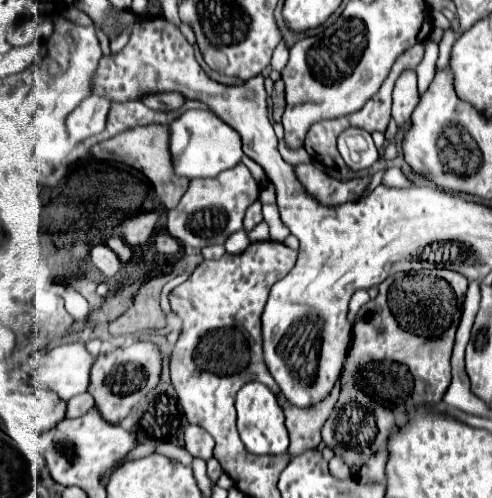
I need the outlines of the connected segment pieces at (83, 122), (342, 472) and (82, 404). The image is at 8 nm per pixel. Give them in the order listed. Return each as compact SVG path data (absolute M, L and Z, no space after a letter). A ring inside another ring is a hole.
M88 96L76 110L72 110L66 118L66 130L70 140L76 144L100 134L106 126L106 114L110 110L110 102L100 96Z
M334 456L334 458L330 460L330 470L332 470L332 474L334 474L334 476L338 476L338 478L354 476L354 474L352 474L352 470L350 470L350 466L348 466L340 456Z
M84 392L80 396L74 396L74 400L68 402L68 416L70 416L70 420L74 420L74 418L84 416L92 408L94 408L94 400L92 400L92 396L88 392Z

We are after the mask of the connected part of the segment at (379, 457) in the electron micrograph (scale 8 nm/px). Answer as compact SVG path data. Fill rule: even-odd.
M382 448L380 452L376 452L376 456L370 456L368 464L362 466L362 470L358 472L360 480L362 482L368 482L368 480L382 482L386 478L386 462L388 462L388 450Z

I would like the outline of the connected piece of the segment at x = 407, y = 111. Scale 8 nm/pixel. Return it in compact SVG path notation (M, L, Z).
M412 70L402 72L402 76L396 80L392 96L394 96L392 118L402 128L410 120L412 112L416 110L416 106L420 102L420 94L418 94L418 86L416 86L416 72L412 72Z

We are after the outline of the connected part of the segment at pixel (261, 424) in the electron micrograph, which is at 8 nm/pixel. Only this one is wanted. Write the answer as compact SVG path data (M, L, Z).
M254 382L254 384L246 384L244 388L240 388L238 398L236 398L236 410L238 410L238 432L248 452L256 456L288 454L290 438L284 425L285 417L282 414L282 408L278 406L276 396L270 392L268 386Z

